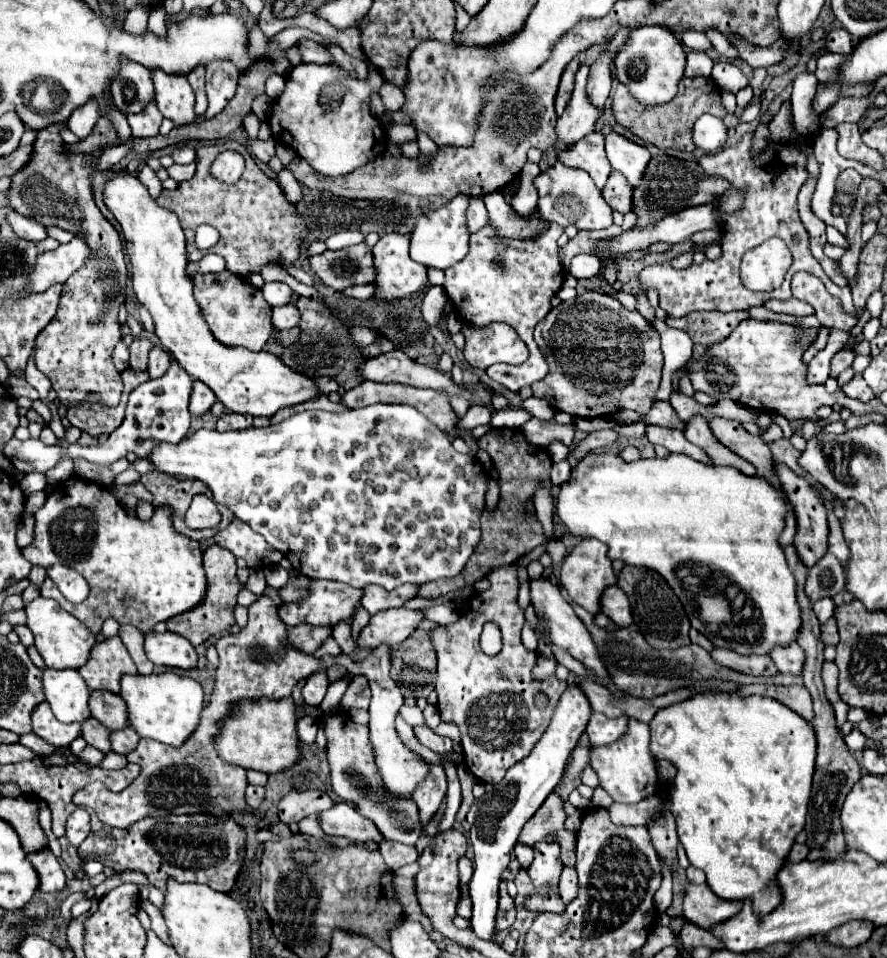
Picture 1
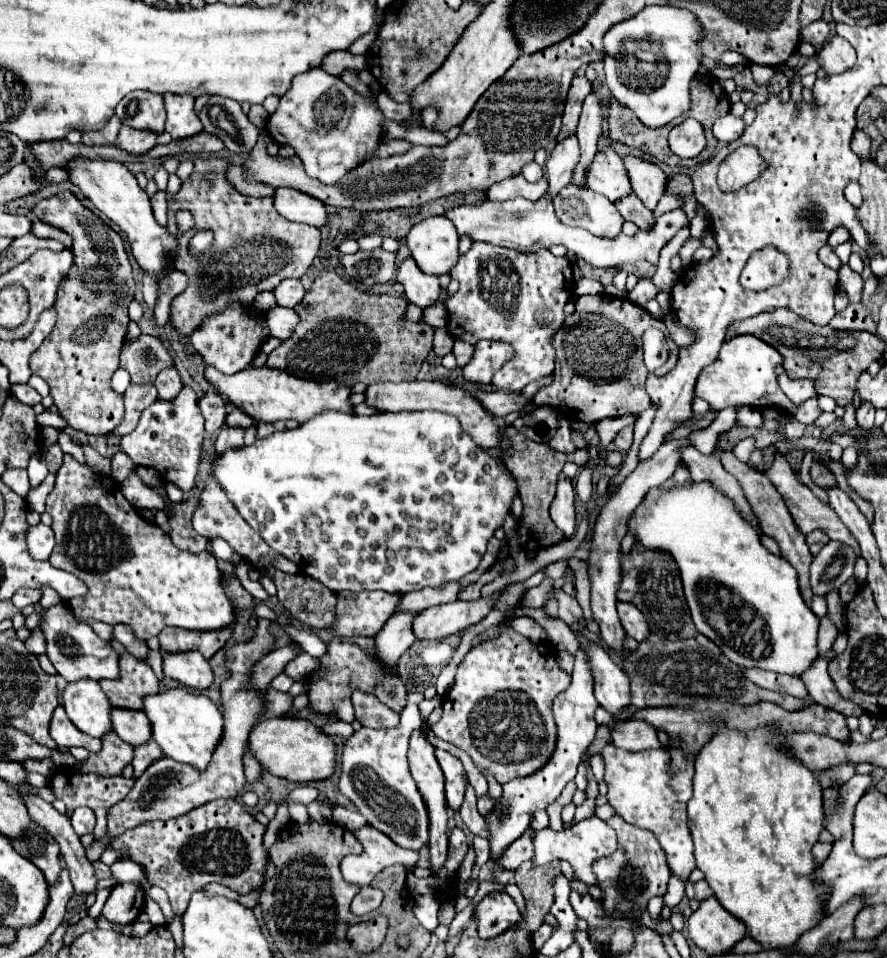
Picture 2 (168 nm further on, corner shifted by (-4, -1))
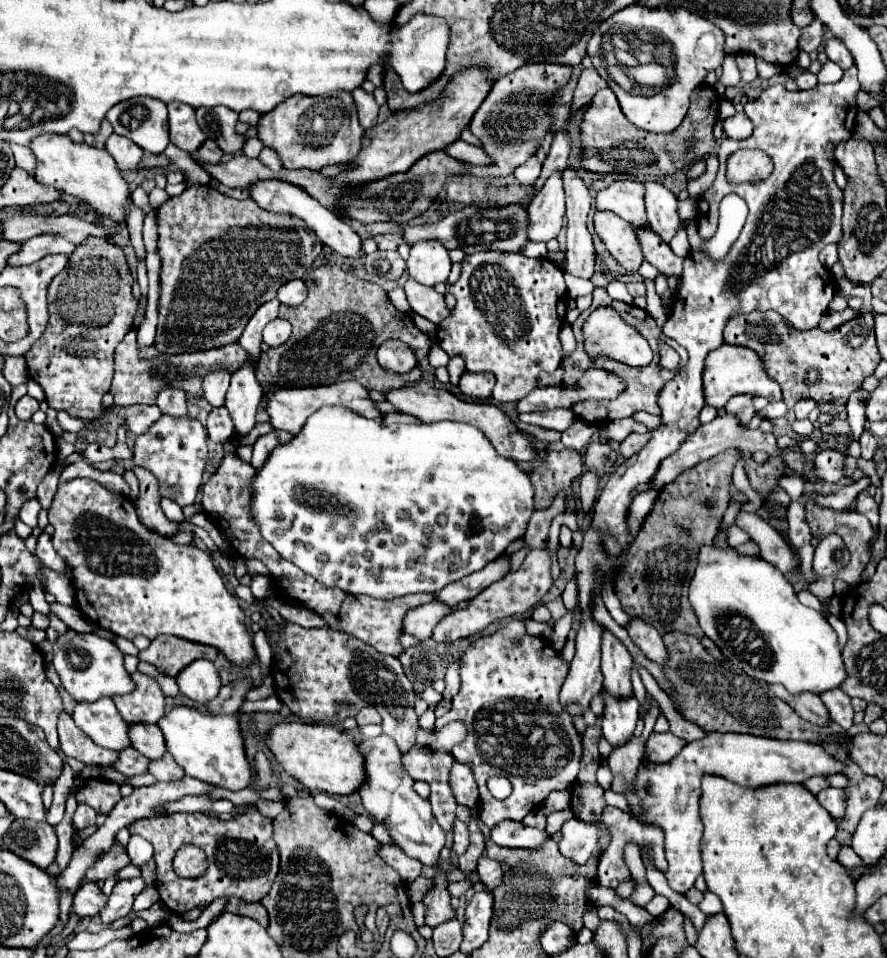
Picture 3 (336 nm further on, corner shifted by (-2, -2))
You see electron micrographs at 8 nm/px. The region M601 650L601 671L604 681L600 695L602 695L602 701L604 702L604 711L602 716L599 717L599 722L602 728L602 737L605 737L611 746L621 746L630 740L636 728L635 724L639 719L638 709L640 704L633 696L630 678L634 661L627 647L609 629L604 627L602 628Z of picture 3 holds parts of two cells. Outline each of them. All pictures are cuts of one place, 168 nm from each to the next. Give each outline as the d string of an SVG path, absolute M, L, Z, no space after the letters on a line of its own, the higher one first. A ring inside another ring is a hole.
M602 628L602 660L603 688L615 697L631 697L631 670L634 661L627 647L609 631Z
M602 688L600 695L604 702L604 711L599 717L602 737L605 737L611 746L626 744L634 734L635 724L639 719L640 704L634 696L615 697L605 688Z

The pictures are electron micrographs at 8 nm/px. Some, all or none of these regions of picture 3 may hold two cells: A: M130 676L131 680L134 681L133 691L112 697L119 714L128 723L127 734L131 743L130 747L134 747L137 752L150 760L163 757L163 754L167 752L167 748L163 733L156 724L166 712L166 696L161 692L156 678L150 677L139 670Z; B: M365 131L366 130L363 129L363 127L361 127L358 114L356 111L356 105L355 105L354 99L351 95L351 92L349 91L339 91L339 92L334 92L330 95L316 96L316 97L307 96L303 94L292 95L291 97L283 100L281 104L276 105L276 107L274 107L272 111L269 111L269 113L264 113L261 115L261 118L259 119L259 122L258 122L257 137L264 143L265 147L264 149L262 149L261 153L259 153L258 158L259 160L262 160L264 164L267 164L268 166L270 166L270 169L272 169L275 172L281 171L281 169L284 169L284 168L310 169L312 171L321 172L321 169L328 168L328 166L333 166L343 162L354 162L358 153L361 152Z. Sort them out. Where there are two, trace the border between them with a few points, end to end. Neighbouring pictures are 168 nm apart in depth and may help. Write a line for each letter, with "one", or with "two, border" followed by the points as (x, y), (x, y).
A: two, border (128, 724), (139, 721), (155, 724)
B: two, border (265, 146), (270, 146), (279, 155), (284, 167)

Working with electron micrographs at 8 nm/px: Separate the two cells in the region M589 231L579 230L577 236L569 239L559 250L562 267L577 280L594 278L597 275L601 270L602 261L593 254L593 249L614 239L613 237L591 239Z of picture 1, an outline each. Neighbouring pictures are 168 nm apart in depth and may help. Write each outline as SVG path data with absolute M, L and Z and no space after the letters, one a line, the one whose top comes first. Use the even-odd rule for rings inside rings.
M579 230L577 236L573 239L569 239L567 244L560 248L559 257L560 262L564 270L568 270L571 266L571 260L573 257L579 254L592 254L593 249L597 245L607 244L610 240L614 239L613 237L607 237L607 239L591 239L589 237L590 230Z
M579 254L571 260L568 272L578 279L594 278L601 270L602 261L592 254Z

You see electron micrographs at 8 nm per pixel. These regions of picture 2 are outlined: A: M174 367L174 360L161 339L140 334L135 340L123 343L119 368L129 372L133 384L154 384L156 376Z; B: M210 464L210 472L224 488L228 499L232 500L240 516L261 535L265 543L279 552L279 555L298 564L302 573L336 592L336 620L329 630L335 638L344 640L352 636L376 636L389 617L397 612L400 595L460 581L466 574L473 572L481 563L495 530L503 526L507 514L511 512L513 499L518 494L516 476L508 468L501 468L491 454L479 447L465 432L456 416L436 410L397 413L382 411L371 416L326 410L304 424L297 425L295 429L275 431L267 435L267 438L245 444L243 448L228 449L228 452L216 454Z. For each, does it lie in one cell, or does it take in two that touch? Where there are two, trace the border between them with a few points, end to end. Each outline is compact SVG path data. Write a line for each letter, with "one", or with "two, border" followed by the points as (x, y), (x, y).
A: one
B: two, border (336, 593), (341, 590), (381, 590), (399, 595)

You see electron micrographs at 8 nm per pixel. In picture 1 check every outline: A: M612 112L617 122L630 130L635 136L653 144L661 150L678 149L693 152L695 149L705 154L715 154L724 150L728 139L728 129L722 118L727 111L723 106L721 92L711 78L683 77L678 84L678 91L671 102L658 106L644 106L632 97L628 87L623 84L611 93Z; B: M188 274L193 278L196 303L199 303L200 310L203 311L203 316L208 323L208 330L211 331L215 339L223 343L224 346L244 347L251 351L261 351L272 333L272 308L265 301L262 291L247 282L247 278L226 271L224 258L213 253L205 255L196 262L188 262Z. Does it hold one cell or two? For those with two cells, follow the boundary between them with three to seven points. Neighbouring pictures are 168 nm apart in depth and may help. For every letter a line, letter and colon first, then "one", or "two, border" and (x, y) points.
A: two, border (721, 118), (714, 114), (703, 113), (694, 121), (691, 130), (691, 142), (696, 148)
B: two, border (225, 270), (218, 273), (210, 271), (206, 273), (197, 272), (193, 278)

